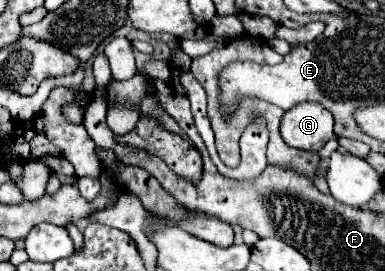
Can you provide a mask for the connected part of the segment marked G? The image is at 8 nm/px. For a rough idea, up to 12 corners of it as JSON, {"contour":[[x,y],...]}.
{"contour":[[302,102],[282,116],[292,148],[318,152],[334,138],[322,104]]}

